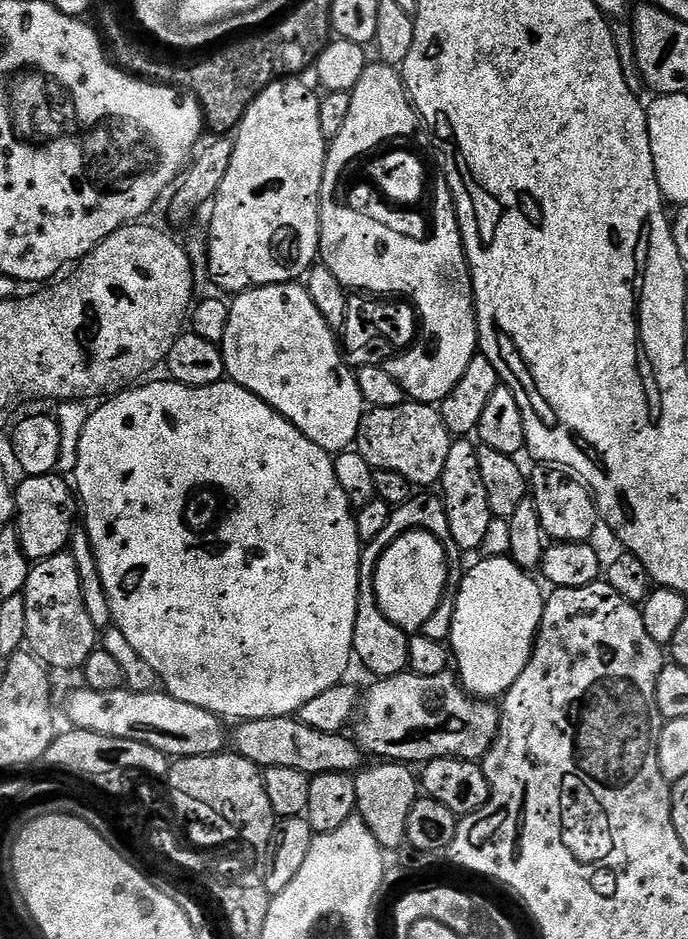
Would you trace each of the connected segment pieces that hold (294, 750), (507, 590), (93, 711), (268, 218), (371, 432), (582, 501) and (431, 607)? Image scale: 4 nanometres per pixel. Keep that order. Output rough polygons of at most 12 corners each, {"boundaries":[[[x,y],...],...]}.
{"boundaries":[[[290,716],[245,720],[235,751],[309,778],[361,767],[355,739]],[[510,555],[460,580],[447,643],[465,692],[500,698],[545,593]],[[87,686],[72,728],[169,758],[225,751],[221,717],[163,690]],[[276,80],[234,133],[208,272],[231,294],[317,263],[329,137]],[[439,407],[372,408],[354,448],[413,486],[439,481],[453,443]],[[569,468],[530,472],[543,535],[591,541],[601,523],[588,485]],[[433,531],[381,551],[372,591],[409,634],[437,612],[448,578]]]}

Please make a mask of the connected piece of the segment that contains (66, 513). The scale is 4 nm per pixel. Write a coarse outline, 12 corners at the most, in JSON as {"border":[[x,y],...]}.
{"border":[[60,474],[15,485],[29,561],[69,546],[78,500]]}

